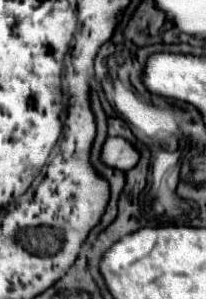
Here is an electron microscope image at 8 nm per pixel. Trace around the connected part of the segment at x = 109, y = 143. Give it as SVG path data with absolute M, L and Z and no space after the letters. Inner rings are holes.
M110 137L110 139L106 139L106 143L102 147L100 161L106 167L128 171L138 163L138 151L128 141L124 141L120 137Z

